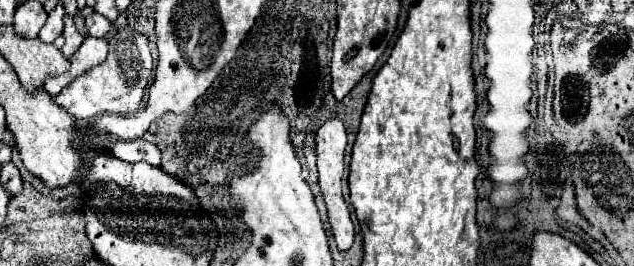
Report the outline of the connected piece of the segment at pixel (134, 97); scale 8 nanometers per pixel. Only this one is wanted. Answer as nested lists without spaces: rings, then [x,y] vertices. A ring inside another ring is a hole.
[[[122,27],[112,33],[108,41],[108,57],[98,67],[88,69],[86,73],[72,79],[64,91],[56,97],[56,101],[66,107],[70,115],[76,119],[90,119],[102,113],[132,113],[138,109],[140,99],[144,95],[144,87],[152,79],[154,63],[148,49],[148,39],[136,31],[134,27]]]

